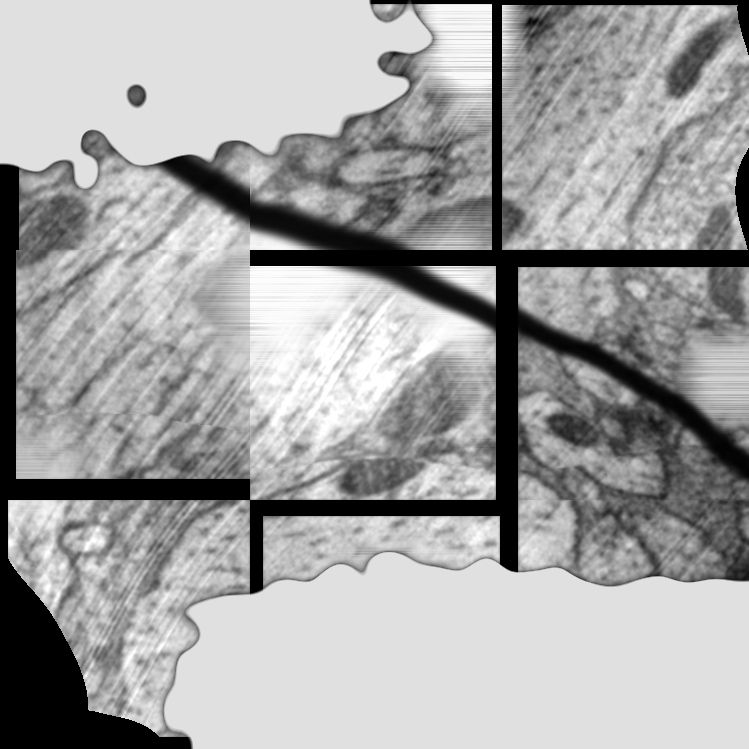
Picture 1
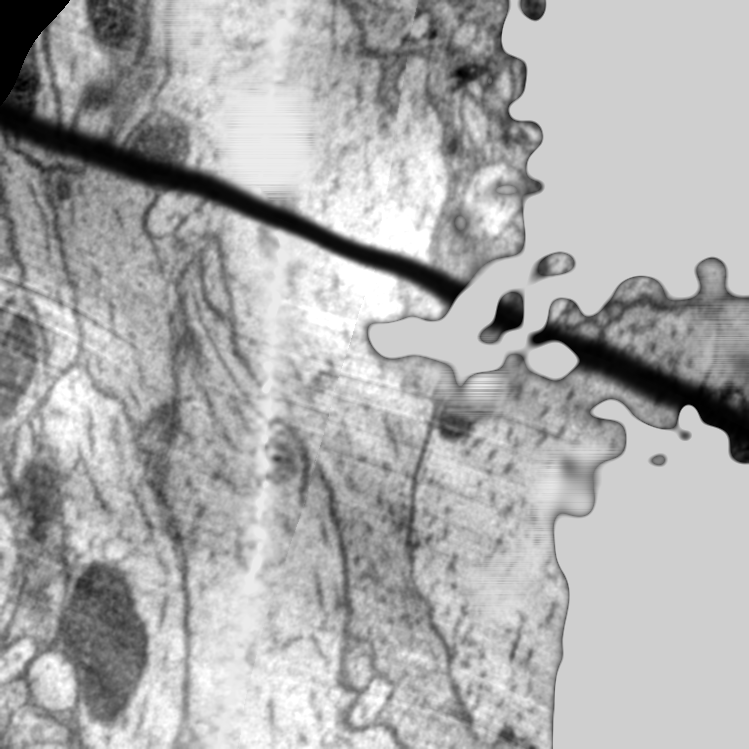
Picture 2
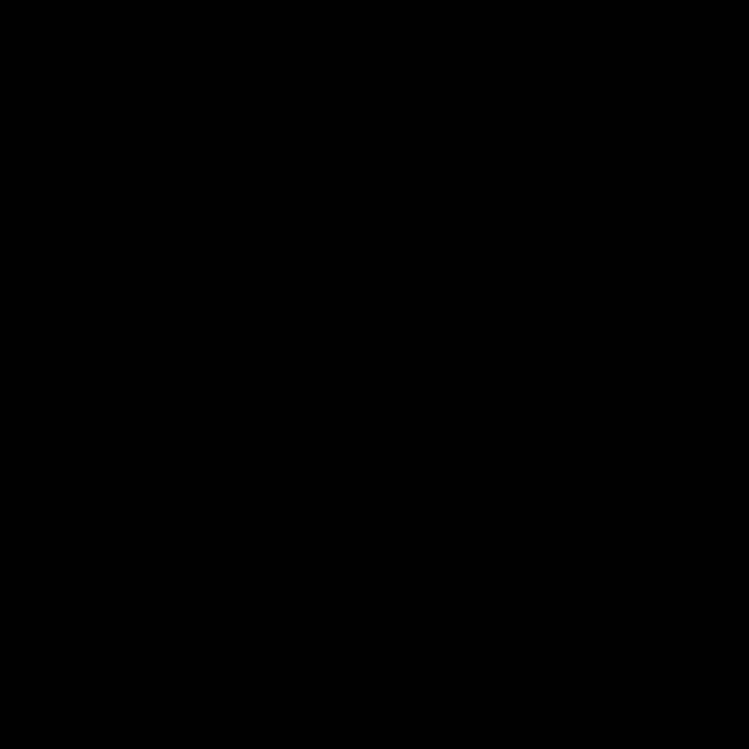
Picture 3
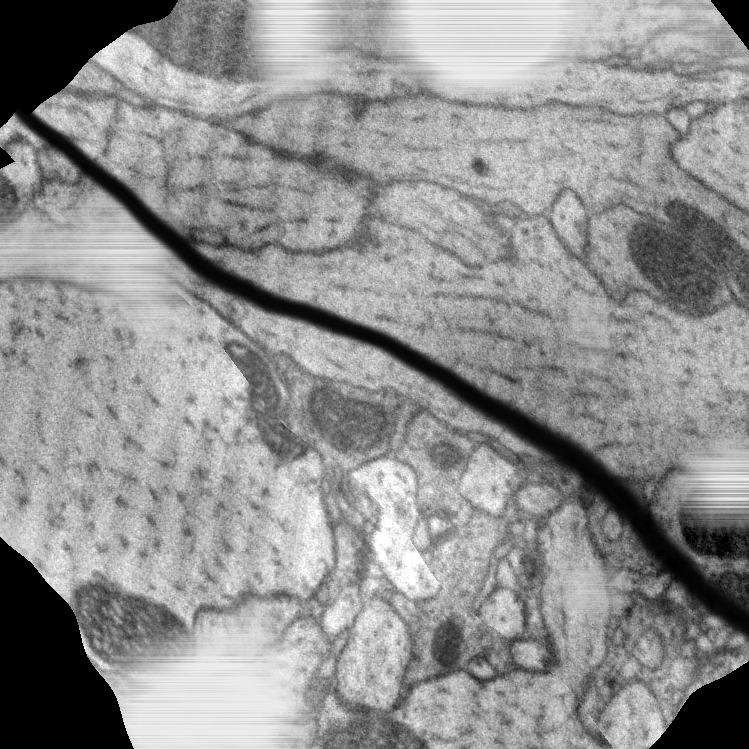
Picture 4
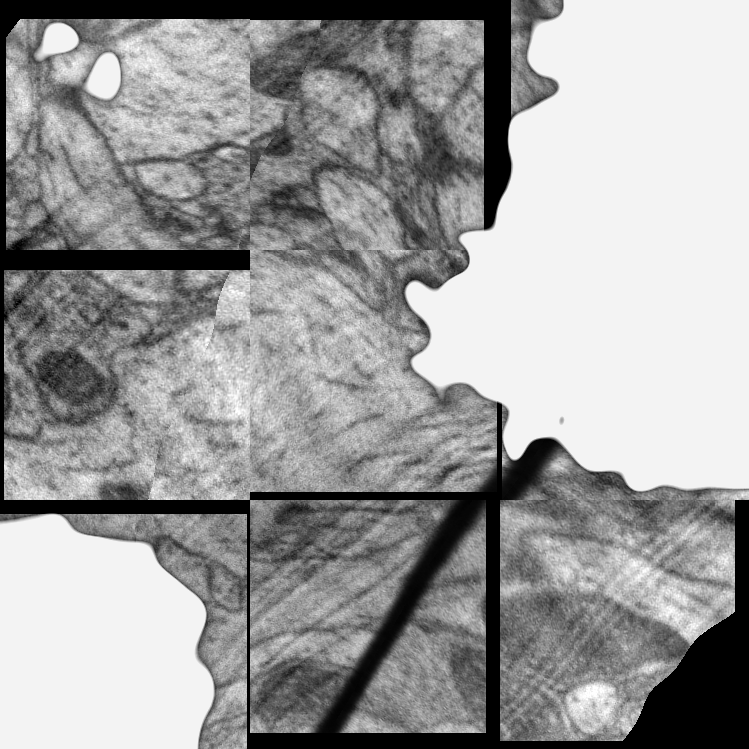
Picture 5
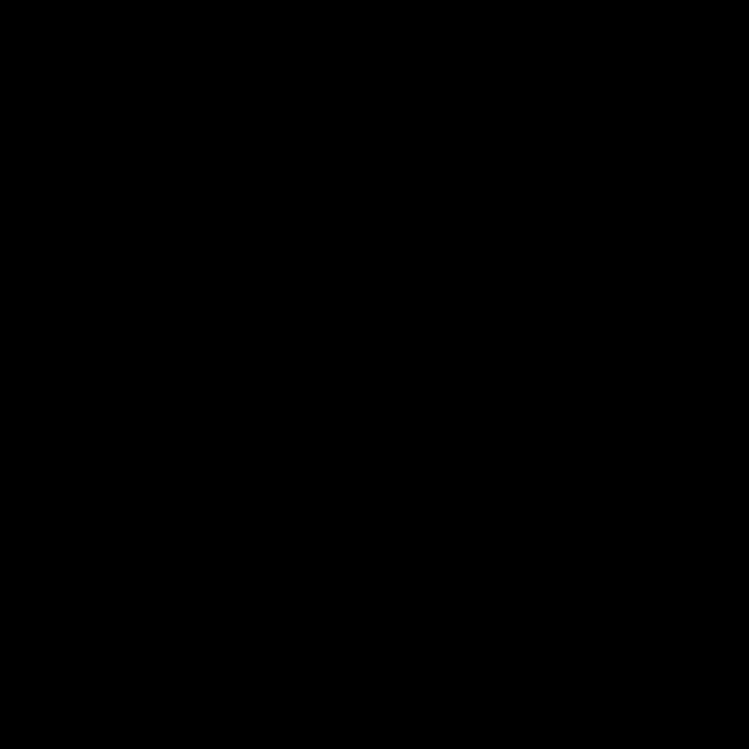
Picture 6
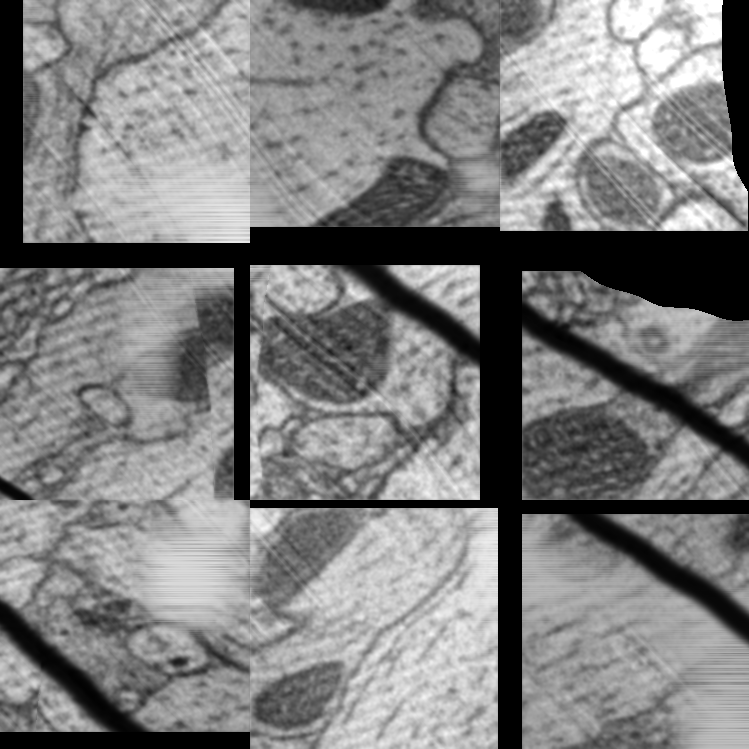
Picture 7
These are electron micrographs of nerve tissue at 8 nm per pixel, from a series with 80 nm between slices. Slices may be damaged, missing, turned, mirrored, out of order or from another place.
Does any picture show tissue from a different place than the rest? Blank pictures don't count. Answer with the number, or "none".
none

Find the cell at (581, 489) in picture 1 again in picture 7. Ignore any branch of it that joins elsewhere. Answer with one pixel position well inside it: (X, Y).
(417, 280)

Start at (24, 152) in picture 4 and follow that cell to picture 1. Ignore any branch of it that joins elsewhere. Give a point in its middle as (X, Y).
(91, 538)

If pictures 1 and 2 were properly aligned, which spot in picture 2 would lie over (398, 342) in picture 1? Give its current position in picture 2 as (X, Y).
(403, 295)

